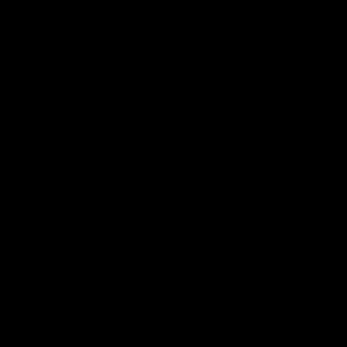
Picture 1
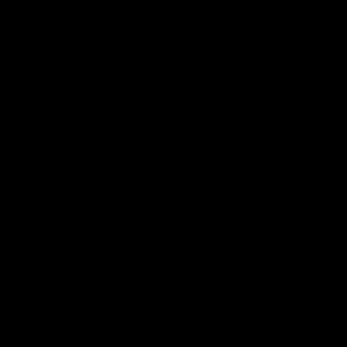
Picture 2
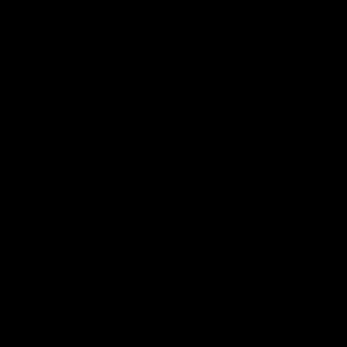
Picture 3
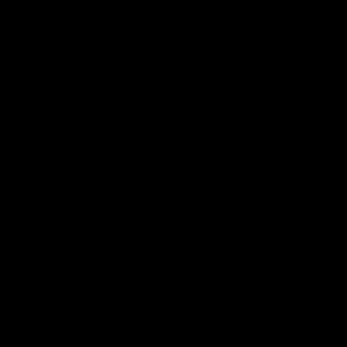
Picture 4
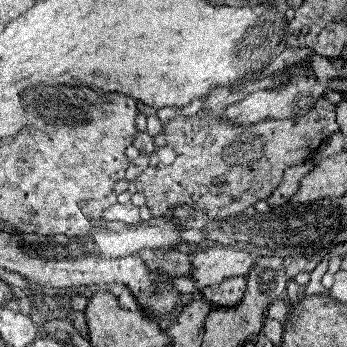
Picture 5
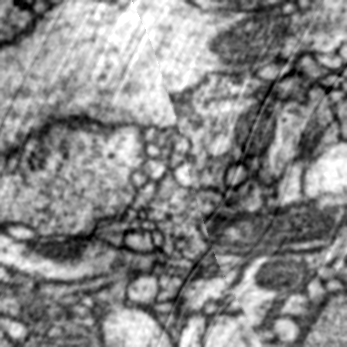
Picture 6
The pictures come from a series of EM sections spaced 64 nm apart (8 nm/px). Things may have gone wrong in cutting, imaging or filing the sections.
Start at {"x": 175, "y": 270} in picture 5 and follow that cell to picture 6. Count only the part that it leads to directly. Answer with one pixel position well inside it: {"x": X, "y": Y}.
{"x": 168, "y": 287}

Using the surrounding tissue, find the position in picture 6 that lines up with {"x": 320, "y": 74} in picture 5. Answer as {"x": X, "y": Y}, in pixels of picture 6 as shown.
{"x": 316, "y": 73}

